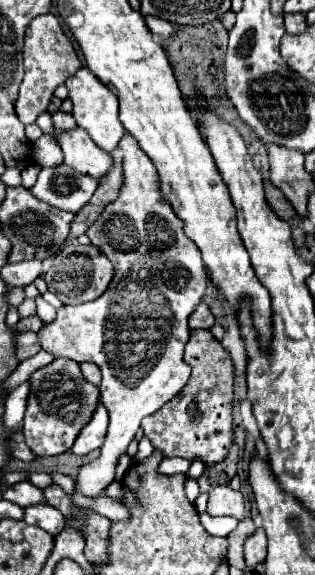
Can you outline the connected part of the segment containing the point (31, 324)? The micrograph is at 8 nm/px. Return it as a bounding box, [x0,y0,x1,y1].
[17,316,43,332]

